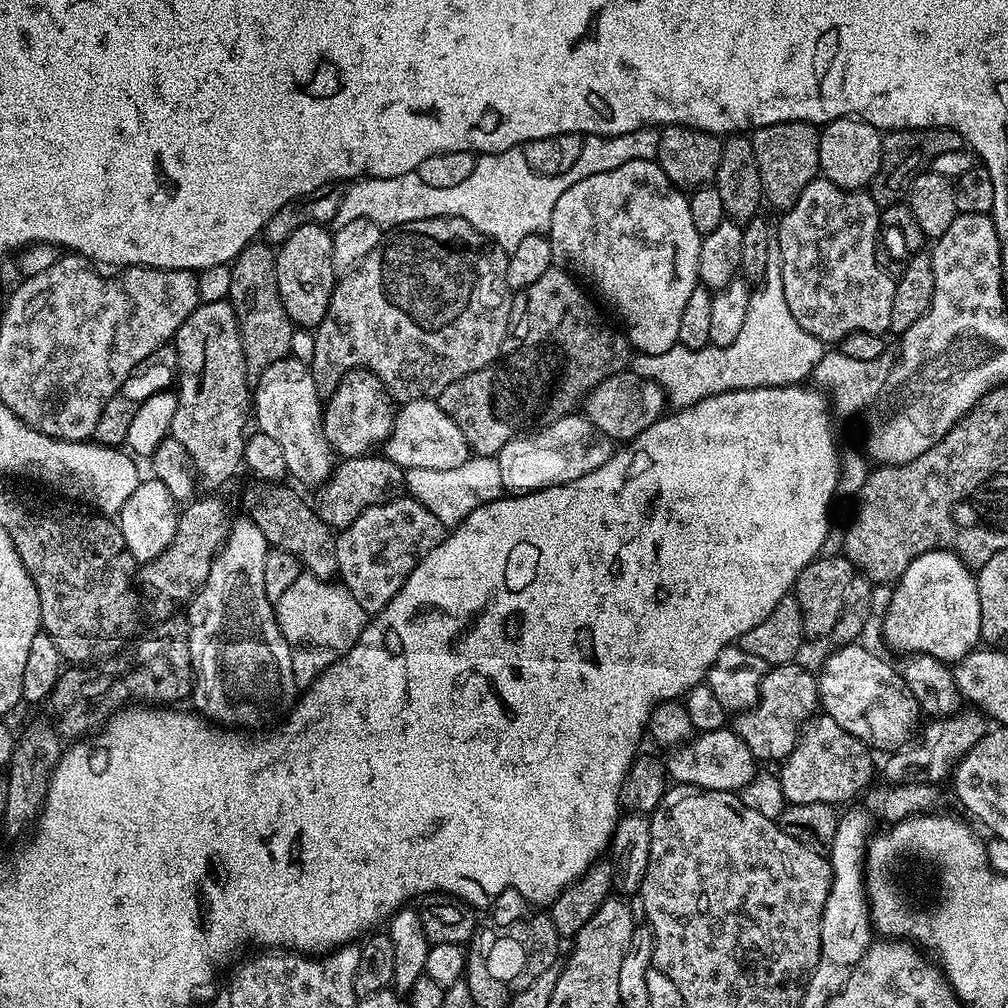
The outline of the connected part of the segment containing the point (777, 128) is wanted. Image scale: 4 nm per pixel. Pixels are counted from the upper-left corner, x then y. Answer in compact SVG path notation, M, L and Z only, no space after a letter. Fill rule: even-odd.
M801 120L778 122L765 128L755 129L750 139L754 146L754 158L758 158L758 170L764 187L764 199L770 205L787 210L798 202L798 194L806 190L810 181L817 179L820 172L818 146L820 133L817 125Z

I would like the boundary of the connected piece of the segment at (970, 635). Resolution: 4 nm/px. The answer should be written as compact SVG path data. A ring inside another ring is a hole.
M937 550L914 558L914 562L906 566L900 579L895 581L893 598L883 616L882 625L884 625L885 642L890 647L897 648L900 654L933 656L935 660L945 662L957 662L966 658L981 643L982 606L978 602L978 586L973 569L953 552Z

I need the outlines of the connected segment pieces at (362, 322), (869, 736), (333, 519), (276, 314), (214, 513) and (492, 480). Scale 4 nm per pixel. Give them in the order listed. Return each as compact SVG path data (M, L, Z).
M435 216L418 222L406 222L395 230L389 231L381 239L380 244L374 246L370 254L366 254L366 258L358 267L337 279L336 289L332 291L330 298L328 313L325 314L322 323L316 325L314 329L316 341L310 367L316 383L316 391L321 394L331 394L347 372L353 372L356 368L366 368L383 382L393 401L427 400L439 397L440 392L446 390L446 386L450 386L450 382L458 382L458 378L466 378L466 374L474 374L474 370L482 370L495 364L502 355L504 340L508 336L508 322L512 318L514 292L506 282L507 261L508 252L505 249L498 247L493 240L483 236L478 229L470 226L470 222L462 218Z
M860 642L839 645L832 650L836 652L825 658L816 681L816 689L820 691L819 707L823 715L834 718L846 734L858 738L869 749L902 748L917 735L922 720L920 707L899 671L862 645Z
M383 455L354 456L337 463L332 475L315 489L314 511L329 528L342 530L350 526L350 522L354 522L354 518L358 518L358 514L366 508L383 504L386 494L395 493L399 484L401 487L402 470L394 462L385 460Z
M267 243L247 244L230 265L230 294L236 320L240 323L242 354L249 369L263 370L274 362L285 359L292 351L294 325L282 306L278 294L278 274L276 273L276 252Z
M208 494L205 500L196 498L179 513L177 532L173 541L160 556L145 563L139 569L138 580L149 588L148 592L162 597L167 602L174 600L191 601L199 592L210 574L212 559L219 552L224 540L228 537L230 515L228 508L219 500L219 495Z
M473 455L454 470L410 468L406 472L407 495L426 506L426 510L430 510L430 514L434 514L438 522L442 522L448 530L459 528L474 509L489 504L491 500L501 499L504 491L505 486L495 459L490 456Z

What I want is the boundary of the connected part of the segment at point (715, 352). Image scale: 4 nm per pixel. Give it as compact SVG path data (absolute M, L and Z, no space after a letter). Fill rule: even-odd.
M769 266L764 271L760 287L753 291L750 298L750 310L746 310L742 334L738 334L730 346L687 348L678 342L666 350L666 354L639 357L640 375L654 381L664 391L667 403L671 407L673 404L673 409L689 408L702 402L702 398L735 388L781 388L807 381L813 375L825 354L825 344L814 338L814 334L806 334L806 330L794 322L794 314L790 314L790 306L786 306L786 294L782 294L782 274L779 270Z

